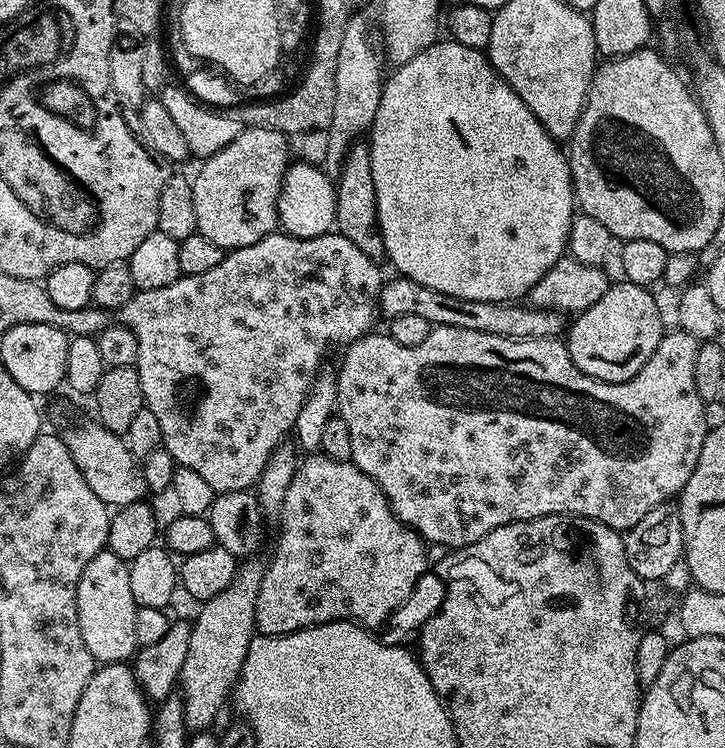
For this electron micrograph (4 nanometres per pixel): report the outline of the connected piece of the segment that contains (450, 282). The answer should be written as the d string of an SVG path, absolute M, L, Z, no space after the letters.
M444 38L410 58L410 62L399 65L395 71L389 80L387 77L383 81L378 110L370 129L370 162L374 170L378 222L387 263L392 263L397 268L395 271L406 279L422 282L422 286L430 286L430 290L442 290L442 294L450 294L454 298L502 304L527 297L538 278L542 278L542 274L546 274L554 262L562 259L568 247L574 215L574 193L572 171L568 168L565 149L552 139L542 122L534 118L530 106L526 106L526 102L514 94L511 86L500 77L495 66L479 48L462 46L454 39Z

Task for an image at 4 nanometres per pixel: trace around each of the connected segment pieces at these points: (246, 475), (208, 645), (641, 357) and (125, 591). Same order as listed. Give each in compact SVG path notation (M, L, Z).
M277 230L266 238L254 242L254 246L237 248L229 251L214 270L206 270L206 274L181 276L170 286L162 286L158 290L137 291L118 310L119 323L125 324L134 330L134 338L138 338L138 358L136 364L142 382L142 394L145 405L158 418L162 446L175 458L181 468L194 470L199 474L217 494L221 492L247 492L260 479L266 462L284 436L293 431L298 418L298 410L302 410L302 402L306 402L310 386L314 382L317 372L321 371L320 359L327 354L328 348L343 349L353 344L358 338L368 335L373 331L375 320L378 320L378 301L382 287L380 280L381 265L375 260L366 258L350 238L341 236L333 230L315 236L314 238L298 238Z
M248 558L237 567L234 582L222 590L222 594L214 594L214 598L203 601L199 605L200 613L196 620L191 621L192 633L190 634L190 650L186 650L186 662L182 662L180 679L178 681L179 695L184 697L184 718L189 730L208 730L213 726L216 715L224 703L229 703L233 695L236 682L240 678L240 671L244 665L246 654L250 650L250 642L256 631L256 603L258 590L262 586L262 578L266 567L265 561L258 558Z
M627 282L613 283L585 312L579 313L576 320L567 325L566 343L568 353L586 374L604 384L626 382L642 370L642 366L658 350L658 342L664 337L666 325L660 317L660 308L648 288Z
M105 550L94 554L94 558L86 562L82 578L78 578L78 626L82 630L82 642L86 642L86 650L90 650L97 665L131 661L138 651L134 638L134 614L138 606L134 602L134 593L130 590L128 566L129 561Z

